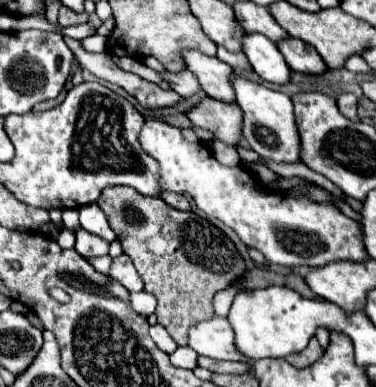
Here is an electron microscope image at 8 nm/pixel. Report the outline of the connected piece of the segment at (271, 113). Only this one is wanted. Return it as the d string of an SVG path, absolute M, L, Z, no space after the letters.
M233 75L233 87L237 95L237 105L243 111L243 137L247 139L249 147L257 151L263 159L275 163L301 161L301 137L297 135L291 99L281 91L273 91L265 85L253 83L239 75Z

